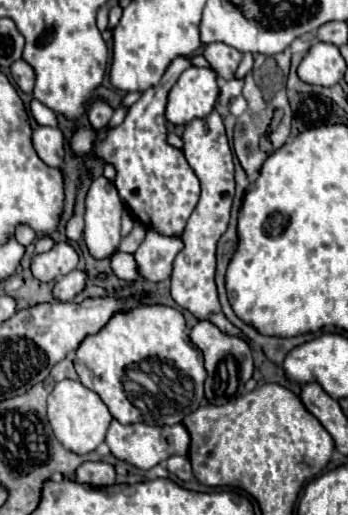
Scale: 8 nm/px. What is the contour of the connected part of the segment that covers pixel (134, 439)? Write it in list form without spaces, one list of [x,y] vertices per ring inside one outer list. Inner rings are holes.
[[[113,419],[105,441],[117,459],[121,459],[137,469],[143,469],[143,471],[155,467],[161,461],[167,461],[171,455],[187,455],[187,451],[189,451],[189,435],[181,423],[171,425],[171,427],[169,425],[163,425],[163,427],[145,425],[145,423],[123,425],[123,423]]]

